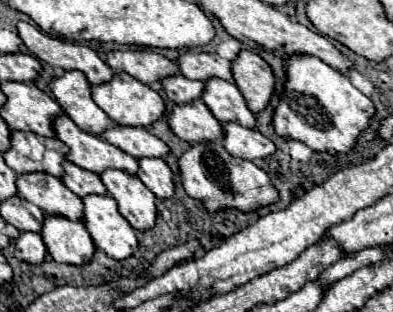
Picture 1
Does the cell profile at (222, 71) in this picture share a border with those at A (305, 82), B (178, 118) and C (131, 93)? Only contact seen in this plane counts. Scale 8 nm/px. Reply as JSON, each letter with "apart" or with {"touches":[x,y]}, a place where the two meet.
{"A":"apart","B":"apart","C":"apart"}

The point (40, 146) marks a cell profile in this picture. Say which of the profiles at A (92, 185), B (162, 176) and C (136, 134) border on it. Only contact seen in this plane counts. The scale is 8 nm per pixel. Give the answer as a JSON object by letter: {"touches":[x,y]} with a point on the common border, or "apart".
{"A":{"touches":[62,169]},"B":"apart","C":"apart"}

